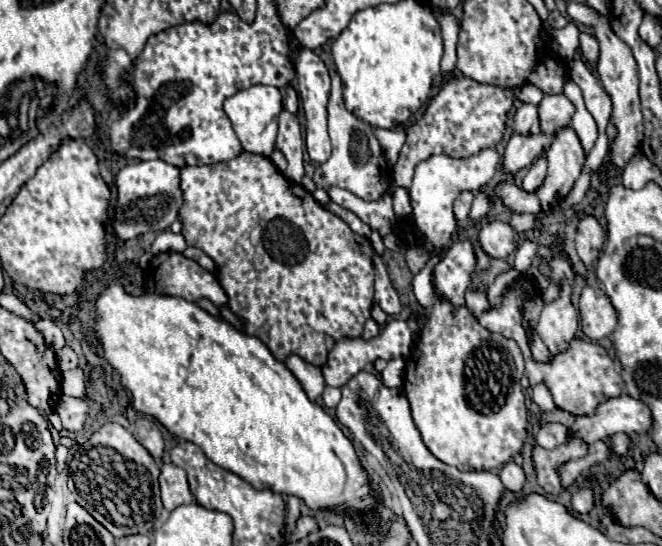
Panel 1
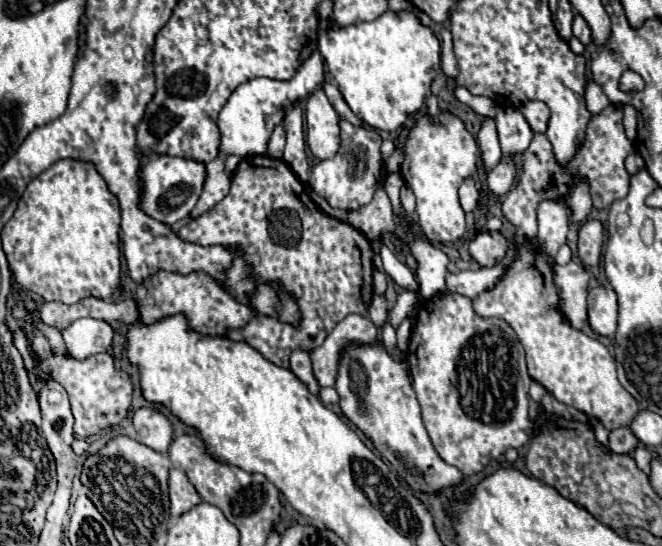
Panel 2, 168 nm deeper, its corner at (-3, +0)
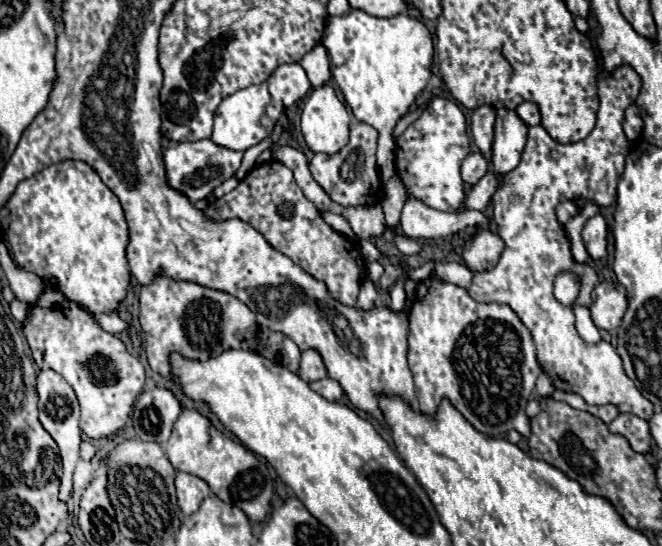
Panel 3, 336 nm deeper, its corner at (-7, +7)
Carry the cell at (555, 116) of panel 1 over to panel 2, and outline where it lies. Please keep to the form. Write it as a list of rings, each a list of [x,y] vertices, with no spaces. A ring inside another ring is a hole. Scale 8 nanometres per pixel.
[[[526,102],[526,104],[522,104],[520,112],[526,118],[526,122],[530,124],[532,132],[546,132],[550,110],[544,102]]]

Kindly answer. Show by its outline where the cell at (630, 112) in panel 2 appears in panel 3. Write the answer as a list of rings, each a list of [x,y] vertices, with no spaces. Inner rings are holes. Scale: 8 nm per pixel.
[[[632,103],[628,109],[626,109],[626,119],[624,119],[624,133],[630,141],[638,139],[640,133],[642,133],[642,119],[638,115],[638,109],[636,105]]]

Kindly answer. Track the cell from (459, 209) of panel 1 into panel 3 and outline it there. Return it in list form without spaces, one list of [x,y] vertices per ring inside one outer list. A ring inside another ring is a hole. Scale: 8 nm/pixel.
[[[470,153],[462,163],[462,181],[466,185],[476,185],[486,171],[488,171],[488,161],[482,157],[482,153]]]

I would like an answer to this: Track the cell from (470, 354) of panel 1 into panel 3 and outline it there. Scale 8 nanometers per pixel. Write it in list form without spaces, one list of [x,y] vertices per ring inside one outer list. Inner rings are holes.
[[[436,277],[420,281],[416,291],[416,301],[408,313],[408,365],[414,373],[420,411],[432,417],[432,413],[436,413],[436,405],[448,397],[448,401],[452,401],[452,405],[464,413],[464,419],[470,425],[476,425],[480,433],[488,433],[488,437],[504,437],[510,429],[516,429],[522,437],[530,437],[530,417],[526,415],[526,403],[534,393],[534,383],[542,369],[536,361],[532,335],[518,315],[508,305],[482,305],[474,301],[466,289],[444,283]]]

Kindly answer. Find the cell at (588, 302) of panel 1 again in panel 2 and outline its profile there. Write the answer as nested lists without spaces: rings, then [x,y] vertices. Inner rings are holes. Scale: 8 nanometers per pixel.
[[[596,286],[588,294],[588,322],[598,336],[612,338],[618,326],[616,292],[608,286]]]

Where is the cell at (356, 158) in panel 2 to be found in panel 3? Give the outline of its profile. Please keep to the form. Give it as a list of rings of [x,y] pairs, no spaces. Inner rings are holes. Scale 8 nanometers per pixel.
[[[352,123],[350,125],[350,141],[342,147],[336,155],[316,153],[310,161],[312,177],[318,185],[330,195],[332,201],[348,207],[348,205],[374,205],[382,199],[382,183],[376,167],[376,141],[378,131],[366,123]]]

